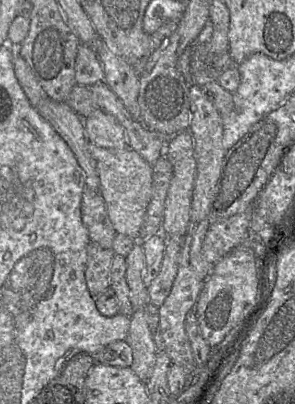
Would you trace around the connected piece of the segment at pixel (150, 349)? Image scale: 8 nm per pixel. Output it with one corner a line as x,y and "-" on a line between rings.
139,309
131,316
126,342
133,354
130,368
141,381
147,382
156,363
157,350
145,318
145,309

